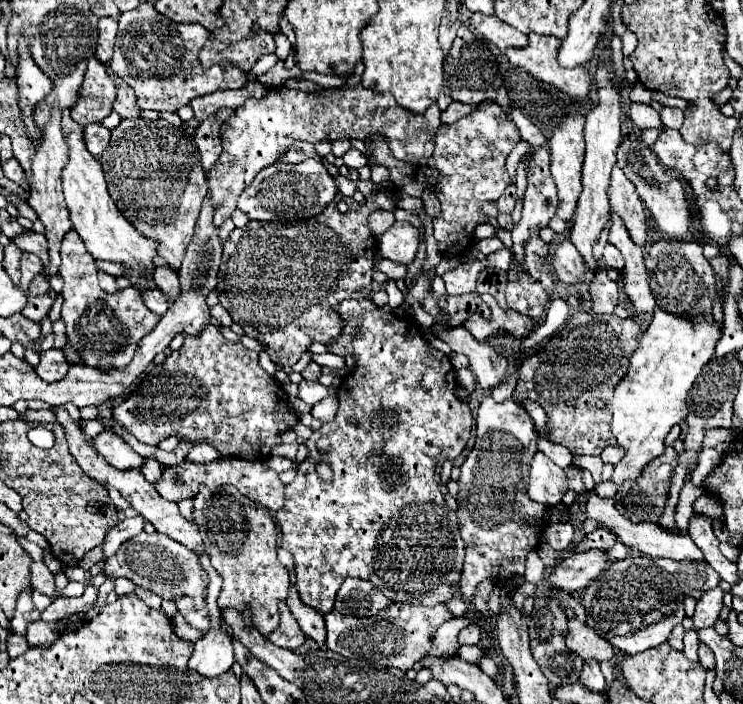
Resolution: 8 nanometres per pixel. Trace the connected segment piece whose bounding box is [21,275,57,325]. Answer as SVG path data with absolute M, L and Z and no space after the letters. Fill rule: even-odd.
M37 275L33 279L33 285L27 289L27 305L21 313L27 319L37 321L37 325L41 325L41 321L49 315L55 299L57 299L57 293L49 287L49 281L45 279L45 275Z

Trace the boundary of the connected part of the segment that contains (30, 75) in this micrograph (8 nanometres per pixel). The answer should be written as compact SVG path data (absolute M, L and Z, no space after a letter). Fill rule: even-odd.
M21 41L21 49L19 49L17 85L19 85L19 107L23 109L27 135L31 139L41 139L41 131L35 127L31 111L33 105L37 105L37 101L41 101L51 91L53 83L49 83L49 77L31 61L31 53L25 41Z

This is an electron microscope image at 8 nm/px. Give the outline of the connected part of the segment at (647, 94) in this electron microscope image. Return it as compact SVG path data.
M637 83L631 88L629 99L631 102L639 102L649 104L651 102L652 91L647 89L643 84Z

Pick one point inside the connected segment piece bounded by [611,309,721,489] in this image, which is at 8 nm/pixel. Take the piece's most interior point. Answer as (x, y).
(650, 399)

